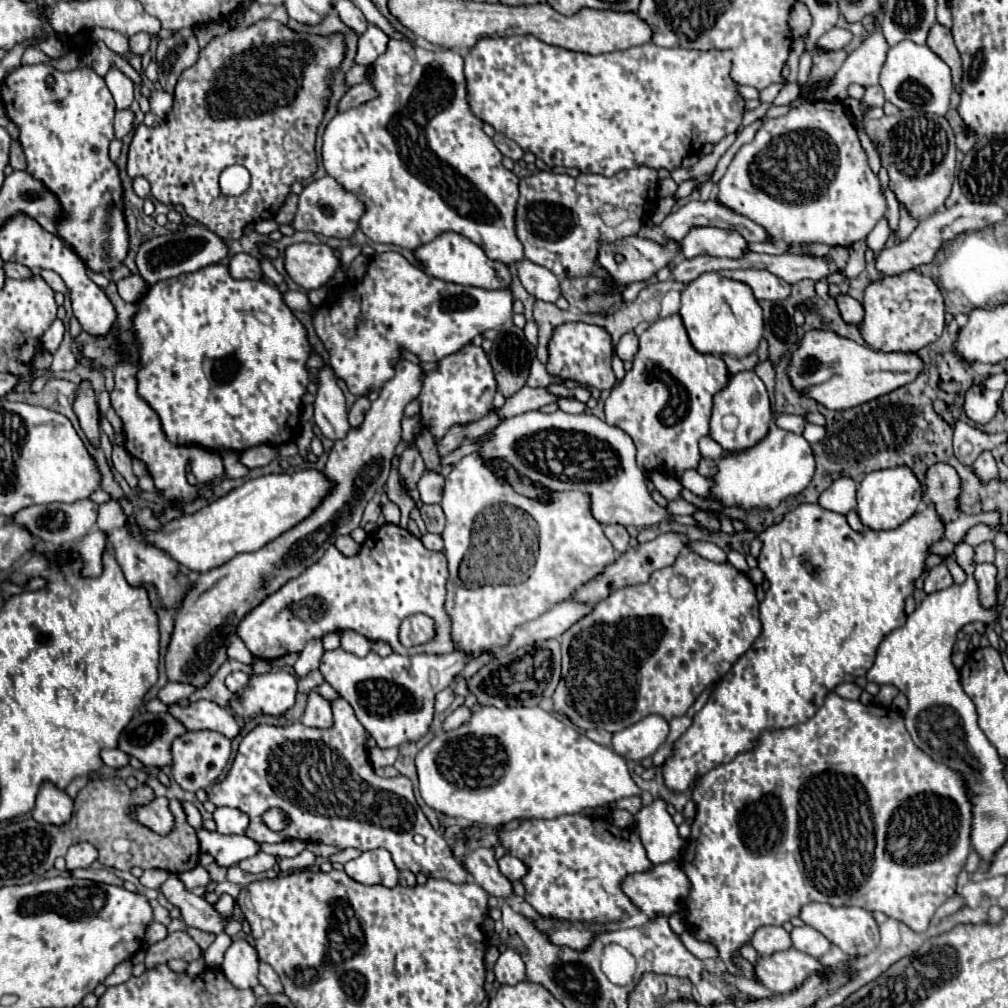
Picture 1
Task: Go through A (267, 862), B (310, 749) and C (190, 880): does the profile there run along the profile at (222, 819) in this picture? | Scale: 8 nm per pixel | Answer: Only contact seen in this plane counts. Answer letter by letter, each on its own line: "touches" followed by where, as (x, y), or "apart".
A: apart
B: touches (240, 811)
C: apart

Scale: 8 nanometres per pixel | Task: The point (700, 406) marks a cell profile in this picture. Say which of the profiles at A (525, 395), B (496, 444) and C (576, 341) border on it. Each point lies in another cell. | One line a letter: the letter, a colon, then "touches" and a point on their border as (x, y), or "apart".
A: apart
B: touches (634, 445)
C: touches (612, 387)

